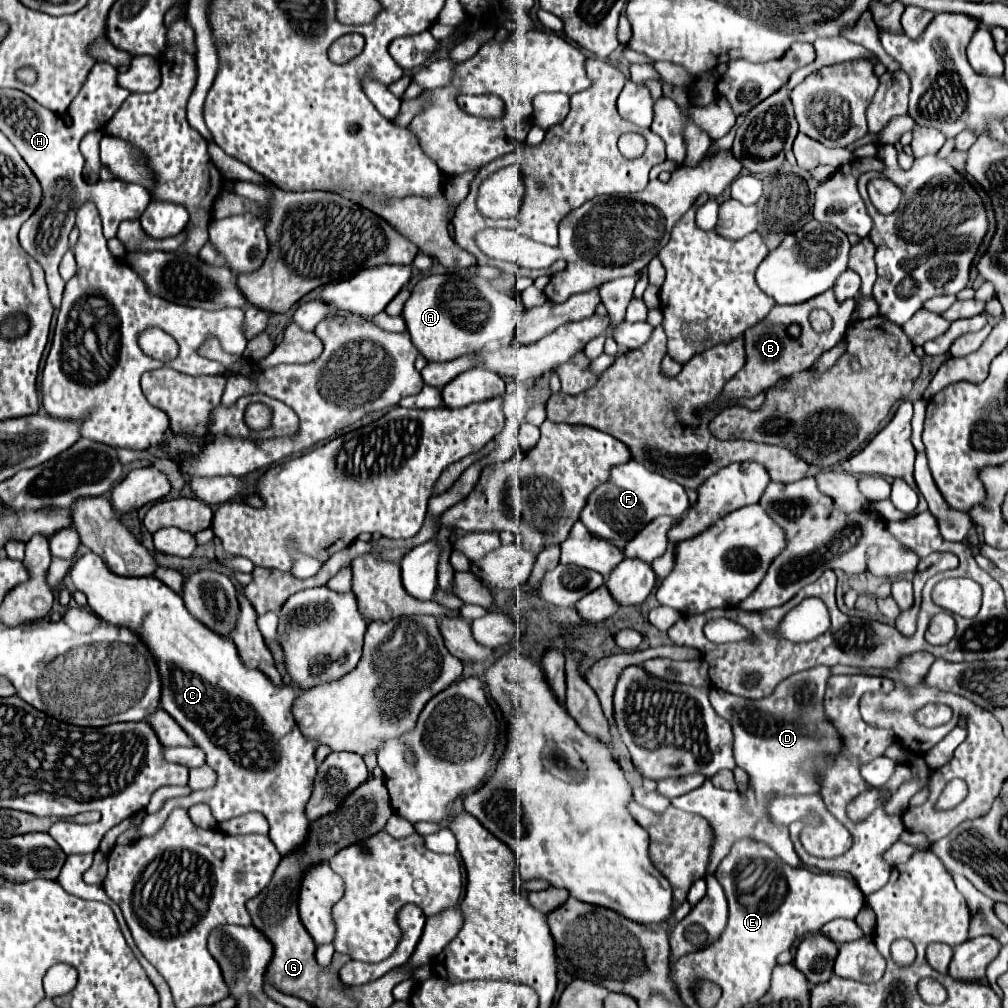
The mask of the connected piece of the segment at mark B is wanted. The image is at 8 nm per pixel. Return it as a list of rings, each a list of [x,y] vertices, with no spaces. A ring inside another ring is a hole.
[[[828,290],[828,292],[822,292],[820,296],[814,296],[812,300],[806,300],[804,304],[792,304],[792,306],[774,306],[772,312],[760,322],[760,324],[754,324],[752,328],[748,328],[748,332],[744,332],[744,350],[746,350],[746,364],[744,368],[732,378],[726,382],[726,386],[722,388],[722,394],[720,398],[716,400],[716,408],[730,408],[730,406],[736,406],[740,400],[744,398],[752,398],[760,392],[766,392],[772,384],[776,384],[780,378],[784,376],[790,376],[792,372],[800,372],[800,370],[808,370],[816,358],[834,348],[842,338],[844,338],[844,332],[850,324],[850,318],[852,318],[852,312],[854,312],[854,300],[846,300],[846,302],[838,302],[834,298],[834,292]],[[814,308],[822,308],[826,310],[832,320],[834,320],[834,328],[830,332],[814,332],[808,324],[808,314],[814,310]],[[790,324],[800,324],[802,328],[802,334],[800,338],[790,338],[786,334],[786,328]]]

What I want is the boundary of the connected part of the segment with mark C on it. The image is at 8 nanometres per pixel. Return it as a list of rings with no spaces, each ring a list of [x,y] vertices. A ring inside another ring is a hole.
[[[86,552],[72,566],[70,580],[78,590],[82,590],[88,596],[88,606],[98,616],[102,616],[112,624],[128,626],[142,636],[142,640],[158,660],[160,678],[162,678],[160,706],[194,738],[196,746],[200,746],[206,752],[206,764],[216,772],[216,786],[208,790],[192,792],[190,796],[184,798],[166,800],[158,812],[148,814],[144,818],[140,826],[140,834],[152,836],[154,832],[158,832],[174,808],[188,810],[190,806],[204,802],[212,808],[212,814],[218,822],[230,820],[246,812],[264,814],[269,824],[268,835],[282,856],[300,847],[309,831],[310,822],[306,818],[306,802],[312,794],[312,782],[316,778],[318,764],[314,760],[316,742],[306,740],[302,736],[292,716],[290,706],[292,700],[296,698],[296,688],[292,686],[278,688],[262,672],[244,668],[244,664],[238,658],[238,650],[234,642],[218,636],[216,632],[200,624],[196,618],[192,618],[192,614],[186,610],[182,602],[182,596],[170,590],[164,582],[156,580],[154,576],[144,576],[144,578],[118,576],[108,570],[108,566],[100,556],[96,556],[94,552]]]

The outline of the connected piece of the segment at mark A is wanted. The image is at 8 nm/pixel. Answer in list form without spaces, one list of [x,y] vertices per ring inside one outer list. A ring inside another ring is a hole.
[[[454,272],[422,278],[404,304],[402,318],[414,346],[428,362],[448,362],[464,354],[478,352],[490,342],[508,342],[512,336],[510,330],[518,320],[518,304],[512,294],[498,292],[490,280],[478,278],[476,274],[462,276]],[[502,316],[508,316],[510,320]],[[502,324],[508,324],[508,336],[502,332]]]

